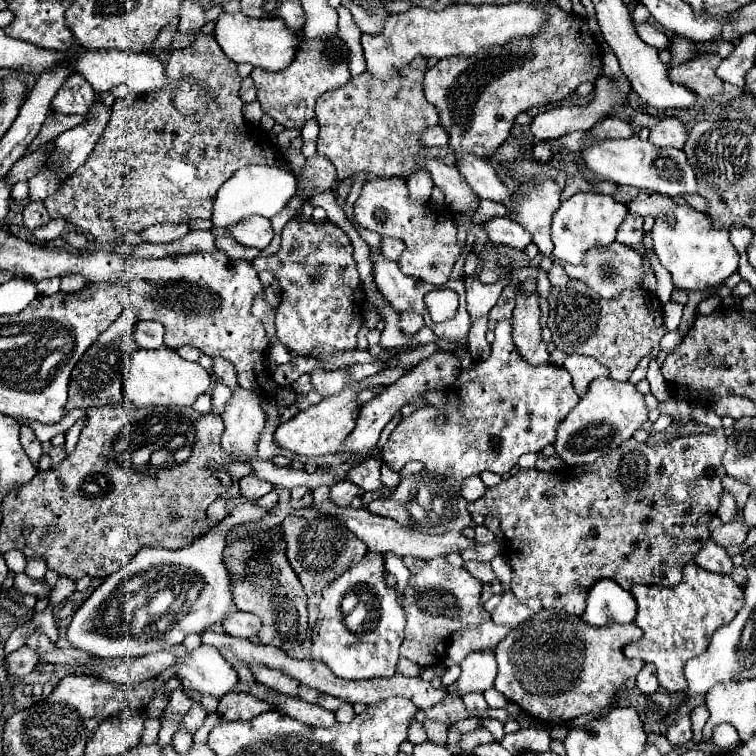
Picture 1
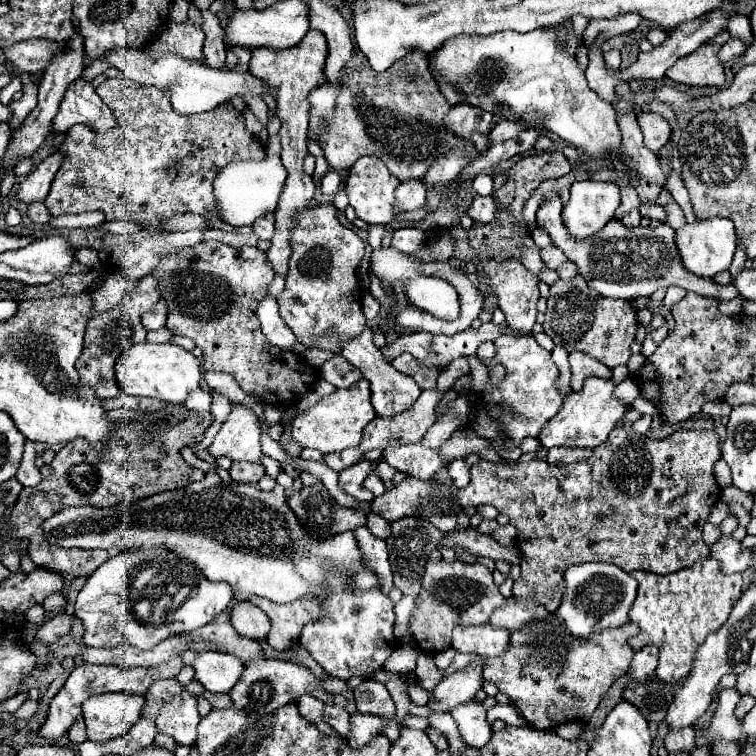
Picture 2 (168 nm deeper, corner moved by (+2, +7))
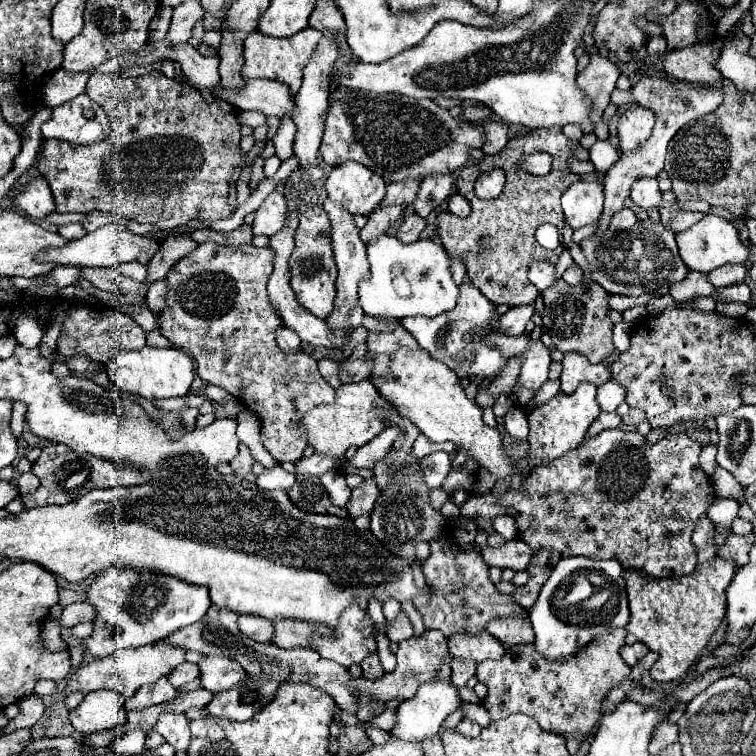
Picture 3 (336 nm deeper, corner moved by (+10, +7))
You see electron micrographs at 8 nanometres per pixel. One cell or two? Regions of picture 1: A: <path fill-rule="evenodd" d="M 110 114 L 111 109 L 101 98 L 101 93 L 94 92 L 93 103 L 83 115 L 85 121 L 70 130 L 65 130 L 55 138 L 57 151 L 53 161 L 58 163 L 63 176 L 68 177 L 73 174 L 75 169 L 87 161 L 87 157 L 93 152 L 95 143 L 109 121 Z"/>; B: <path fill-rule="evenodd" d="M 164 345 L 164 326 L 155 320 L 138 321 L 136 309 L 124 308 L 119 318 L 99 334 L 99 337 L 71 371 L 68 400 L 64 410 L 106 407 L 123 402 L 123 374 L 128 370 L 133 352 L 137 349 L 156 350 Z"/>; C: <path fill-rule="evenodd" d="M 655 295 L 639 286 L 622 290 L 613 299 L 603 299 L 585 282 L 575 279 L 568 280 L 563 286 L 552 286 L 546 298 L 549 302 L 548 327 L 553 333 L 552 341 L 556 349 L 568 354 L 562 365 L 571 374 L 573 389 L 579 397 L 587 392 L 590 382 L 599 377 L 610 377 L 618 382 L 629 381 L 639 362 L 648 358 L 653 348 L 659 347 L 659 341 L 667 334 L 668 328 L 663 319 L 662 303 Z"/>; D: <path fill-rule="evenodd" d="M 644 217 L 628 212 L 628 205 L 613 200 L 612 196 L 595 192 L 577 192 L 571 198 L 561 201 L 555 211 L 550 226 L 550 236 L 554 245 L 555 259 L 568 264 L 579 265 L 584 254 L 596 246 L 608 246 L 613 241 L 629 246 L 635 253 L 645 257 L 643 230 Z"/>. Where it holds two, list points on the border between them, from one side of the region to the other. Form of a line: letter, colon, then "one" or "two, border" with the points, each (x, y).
A: one
B: two, border (137, 320), (131, 331), (131, 338), (138, 348)
C: two, border (568, 355), (575, 352), (592, 355), (609, 371), (610, 376)
D: two, border (628, 212), (616, 229), (616, 240)

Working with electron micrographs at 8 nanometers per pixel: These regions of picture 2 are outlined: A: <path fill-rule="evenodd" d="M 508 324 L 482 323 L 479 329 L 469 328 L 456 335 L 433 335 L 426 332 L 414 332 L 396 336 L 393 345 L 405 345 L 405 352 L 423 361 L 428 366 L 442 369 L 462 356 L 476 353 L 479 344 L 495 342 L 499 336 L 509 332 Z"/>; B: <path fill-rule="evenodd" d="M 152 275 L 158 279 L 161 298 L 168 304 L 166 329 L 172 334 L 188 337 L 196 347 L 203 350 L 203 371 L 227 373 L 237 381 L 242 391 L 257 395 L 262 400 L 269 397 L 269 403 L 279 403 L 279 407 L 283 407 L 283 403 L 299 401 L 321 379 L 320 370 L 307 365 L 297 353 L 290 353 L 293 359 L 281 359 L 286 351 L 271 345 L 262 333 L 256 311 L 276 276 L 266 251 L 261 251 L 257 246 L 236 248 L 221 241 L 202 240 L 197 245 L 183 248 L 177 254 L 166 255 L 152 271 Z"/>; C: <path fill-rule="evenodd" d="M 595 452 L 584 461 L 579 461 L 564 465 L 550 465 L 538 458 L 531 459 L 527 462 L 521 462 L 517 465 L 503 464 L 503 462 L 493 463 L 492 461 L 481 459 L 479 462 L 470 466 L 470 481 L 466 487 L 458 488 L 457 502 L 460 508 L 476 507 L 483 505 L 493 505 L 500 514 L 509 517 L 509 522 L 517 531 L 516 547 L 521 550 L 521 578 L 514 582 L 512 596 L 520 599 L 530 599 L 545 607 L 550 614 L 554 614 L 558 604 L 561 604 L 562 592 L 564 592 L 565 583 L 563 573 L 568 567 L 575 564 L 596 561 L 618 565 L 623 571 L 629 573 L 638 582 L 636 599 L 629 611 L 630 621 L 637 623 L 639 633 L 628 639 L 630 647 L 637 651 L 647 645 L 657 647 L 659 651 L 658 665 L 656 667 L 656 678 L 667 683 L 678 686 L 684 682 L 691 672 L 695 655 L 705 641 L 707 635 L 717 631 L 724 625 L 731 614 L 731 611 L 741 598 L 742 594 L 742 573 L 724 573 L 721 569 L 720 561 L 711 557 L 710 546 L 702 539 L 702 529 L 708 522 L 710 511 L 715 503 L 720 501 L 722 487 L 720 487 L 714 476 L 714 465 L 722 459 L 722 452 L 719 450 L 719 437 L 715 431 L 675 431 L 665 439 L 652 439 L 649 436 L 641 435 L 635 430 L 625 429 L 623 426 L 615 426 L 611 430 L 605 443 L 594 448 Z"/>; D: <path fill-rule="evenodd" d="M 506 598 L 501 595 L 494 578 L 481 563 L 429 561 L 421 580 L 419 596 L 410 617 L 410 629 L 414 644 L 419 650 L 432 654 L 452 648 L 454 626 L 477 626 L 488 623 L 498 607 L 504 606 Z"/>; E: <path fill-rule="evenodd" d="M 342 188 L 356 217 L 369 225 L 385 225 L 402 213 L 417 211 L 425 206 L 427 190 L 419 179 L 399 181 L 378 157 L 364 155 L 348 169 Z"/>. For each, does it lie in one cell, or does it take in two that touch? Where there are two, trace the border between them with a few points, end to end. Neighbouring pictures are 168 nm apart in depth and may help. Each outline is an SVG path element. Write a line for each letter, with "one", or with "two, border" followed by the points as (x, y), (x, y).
A: one
B: one
C: two, border (710, 556), (705, 556), (690, 566), (667, 574), (640, 569), (632, 570), (629, 573)
D: one
E: two, border (401, 182), (394, 189), (395, 200), (393, 210), (398, 215)

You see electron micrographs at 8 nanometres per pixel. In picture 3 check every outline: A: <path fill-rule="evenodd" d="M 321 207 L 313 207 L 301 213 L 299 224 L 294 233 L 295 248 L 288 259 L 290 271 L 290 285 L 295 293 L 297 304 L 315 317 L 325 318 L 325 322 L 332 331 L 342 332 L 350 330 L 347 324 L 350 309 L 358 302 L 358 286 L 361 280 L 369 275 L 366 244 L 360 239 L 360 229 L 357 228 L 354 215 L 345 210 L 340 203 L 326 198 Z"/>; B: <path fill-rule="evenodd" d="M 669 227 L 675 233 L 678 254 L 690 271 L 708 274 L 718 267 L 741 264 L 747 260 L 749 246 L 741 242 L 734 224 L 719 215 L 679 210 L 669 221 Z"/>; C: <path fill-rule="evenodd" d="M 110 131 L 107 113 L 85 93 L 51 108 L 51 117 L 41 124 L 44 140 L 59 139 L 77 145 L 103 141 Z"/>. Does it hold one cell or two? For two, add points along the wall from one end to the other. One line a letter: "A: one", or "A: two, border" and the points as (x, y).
A: two, border (323, 208), (329, 219), (329, 238), (337, 270), (335, 306), (326, 318)
B: two, border (704, 215), (697, 222), (675, 234)
C: one

